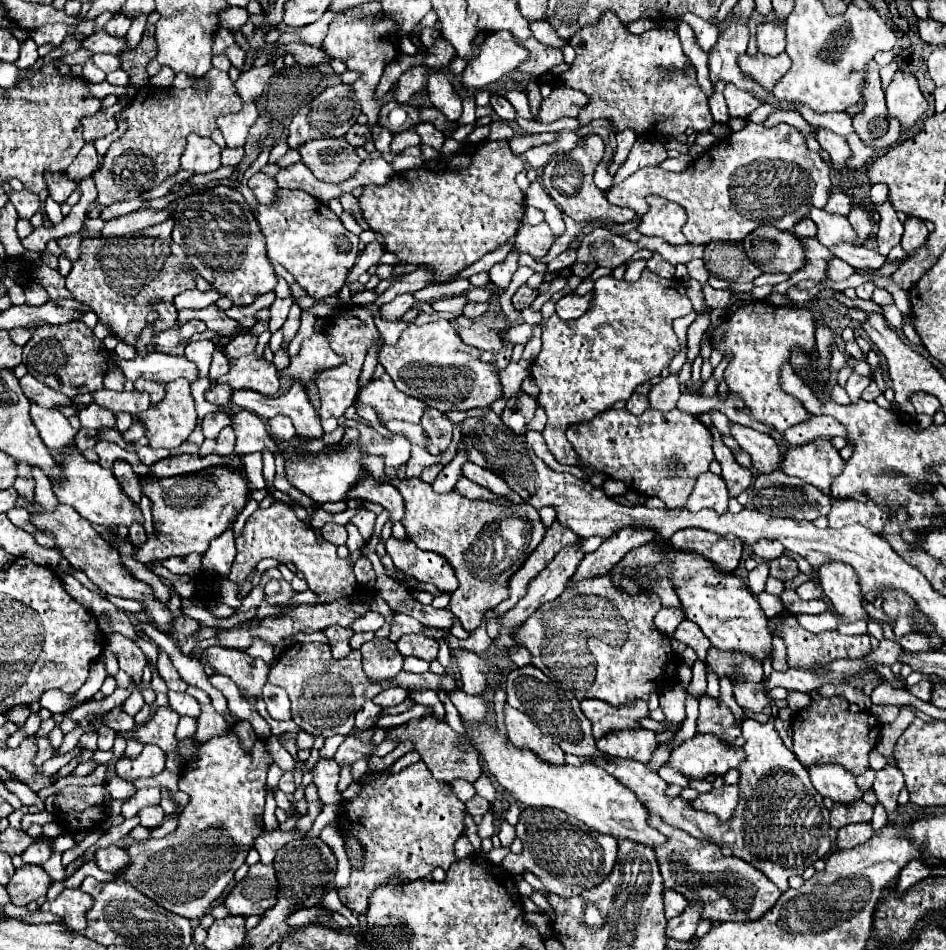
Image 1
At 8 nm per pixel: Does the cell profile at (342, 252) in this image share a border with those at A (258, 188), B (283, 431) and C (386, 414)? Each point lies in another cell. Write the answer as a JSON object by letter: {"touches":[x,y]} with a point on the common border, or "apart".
{"A":{"touches":[272,200]},"B":"apart","C":"apart"}

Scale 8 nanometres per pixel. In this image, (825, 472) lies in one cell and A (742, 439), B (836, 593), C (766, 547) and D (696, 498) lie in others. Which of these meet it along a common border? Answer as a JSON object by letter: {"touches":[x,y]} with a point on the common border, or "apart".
{"A":{"touches":[781,461]},"B":"apart","C":"apart","D":"apart"}

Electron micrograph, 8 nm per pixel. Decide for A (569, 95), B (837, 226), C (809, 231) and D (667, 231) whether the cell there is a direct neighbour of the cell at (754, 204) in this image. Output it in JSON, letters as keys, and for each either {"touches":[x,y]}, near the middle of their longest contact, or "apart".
{"A":"apart","B":{"touches":[815,207]},"C":{"touches":[799,220]},"D":{"touches":[670,201]}}

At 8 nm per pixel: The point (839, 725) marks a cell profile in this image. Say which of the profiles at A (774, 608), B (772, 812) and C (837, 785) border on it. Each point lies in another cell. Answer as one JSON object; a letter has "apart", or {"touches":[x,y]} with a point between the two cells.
{"A":"apart","B":{"touches":[798,759]},"C":{"touches":[834,763]}}

